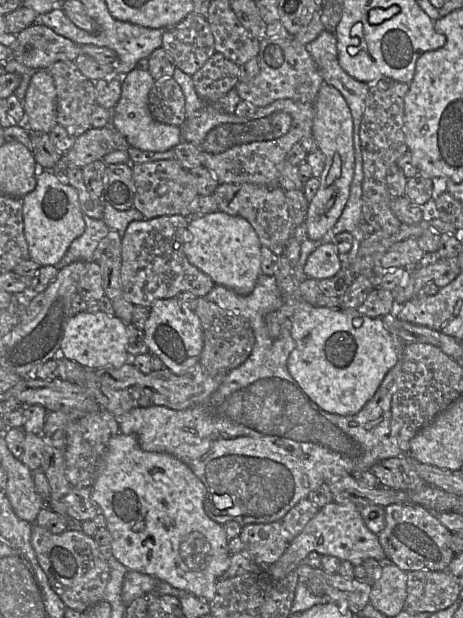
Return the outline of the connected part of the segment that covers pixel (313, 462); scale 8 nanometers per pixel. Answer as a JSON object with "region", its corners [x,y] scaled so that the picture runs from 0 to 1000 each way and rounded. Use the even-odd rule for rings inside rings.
{"region":[[[566,442],[544,474],[529,479],[464,460],[443,482],[538,519],[551,557],[536,581],[495,600],[473,628],[432,655],[400,663],[335,655],[320,660],[294,657],[279,668],[253,675],[253,681],[259,701],[294,704],[311,730],[367,735],[417,762],[447,791],[441,824],[454,840],[477,850],[510,843],[523,853],[607,843],[646,811],[665,806],[695,783],[711,783],[721,772],[760,770],[765,764],[799,761],[825,744],[873,735],[842,694],[847,644],[877,558],[864,547],[847,542],[860,584],[834,605],[803,646],[767,672],[717,670],[676,652],[620,599],[622,578],[637,561],[626,532],[613,529],[598,547],[579,540],[572,511],[613,492],[594,447]]]}

